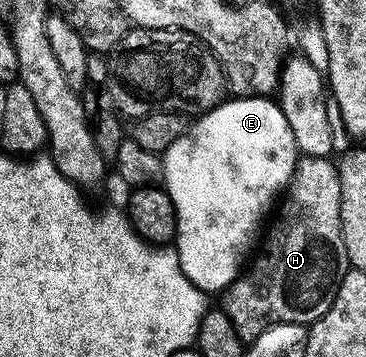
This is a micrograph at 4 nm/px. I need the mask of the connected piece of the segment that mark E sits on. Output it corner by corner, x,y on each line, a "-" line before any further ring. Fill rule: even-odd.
269,97
230,98
208,115
200,116
188,133
165,152
163,162
163,187
177,210
175,250
183,265
183,273
202,293
224,293
241,278
247,260
254,254
253,242
261,226
262,231
266,226
265,214
272,209
273,202
275,207
282,198
297,172
299,150
296,135
288,124
284,109
274,100
272,103

